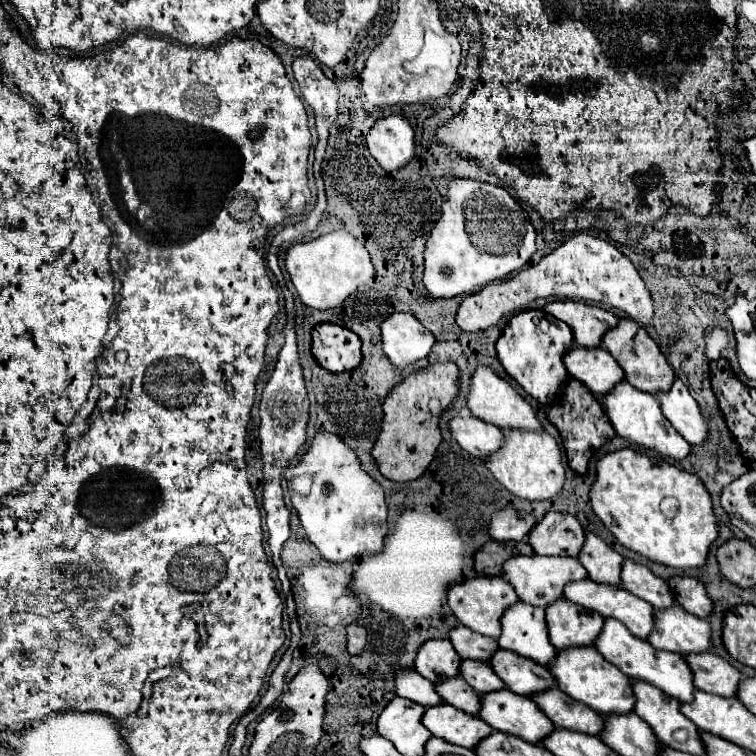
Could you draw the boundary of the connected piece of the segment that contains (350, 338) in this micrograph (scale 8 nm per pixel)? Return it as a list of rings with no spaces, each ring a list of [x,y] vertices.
[[[319,323],[313,327],[311,353],[315,361],[327,371],[351,371],[361,363],[361,341],[345,327]]]

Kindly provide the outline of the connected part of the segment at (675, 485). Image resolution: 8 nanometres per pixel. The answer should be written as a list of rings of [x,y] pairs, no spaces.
[[[629,447],[611,451],[597,461],[597,477],[589,491],[589,503],[595,515],[601,519],[601,523],[615,535],[615,539],[621,545],[641,553],[643,557],[655,563],[671,565],[677,569],[701,567],[707,559],[711,543],[719,535],[715,513],[711,507],[711,497],[697,475],[687,473],[671,463],[651,459],[645,453],[639,453]]]

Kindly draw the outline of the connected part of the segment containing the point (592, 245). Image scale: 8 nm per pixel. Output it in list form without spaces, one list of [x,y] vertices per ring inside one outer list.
[[[581,233],[553,249],[549,255],[541,257],[539,263],[529,265],[519,271],[513,279],[491,283],[479,293],[465,297],[457,309],[455,323],[463,331],[481,331],[497,325],[501,317],[519,313],[527,303],[537,299],[583,299],[595,305],[609,305],[627,313],[629,319],[639,325],[647,325],[653,319],[653,301],[645,289],[633,263],[611,243],[597,239],[589,233]]]

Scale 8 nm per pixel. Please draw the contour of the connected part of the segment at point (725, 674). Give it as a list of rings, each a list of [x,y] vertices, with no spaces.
[[[709,651],[685,653],[683,657],[691,667],[693,683],[697,689],[721,697],[735,697],[741,677],[739,671],[733,665],[729,665],[723,657]]]

